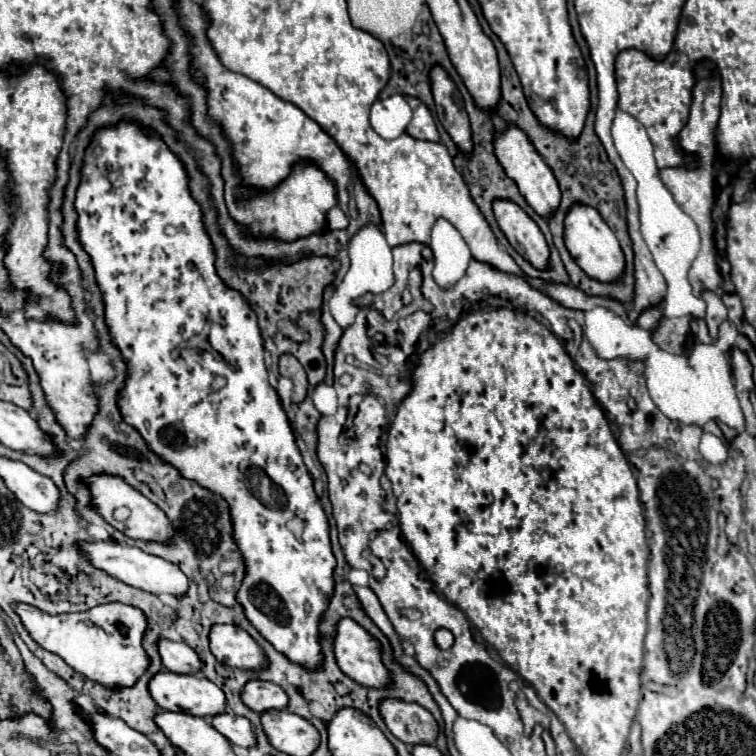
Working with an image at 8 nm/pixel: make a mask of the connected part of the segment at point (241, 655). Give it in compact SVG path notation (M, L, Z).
M214 624L208 632L210 652L216 660L244 670L256 670L266 664L264 652L254 642L254 638L238 626L232 624Z

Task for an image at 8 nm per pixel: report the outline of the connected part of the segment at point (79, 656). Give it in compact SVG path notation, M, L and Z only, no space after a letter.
M20 602L14 604L14 612L20 616L28 634L44 650L58 654L76 672L108 688L132 686L148 668L148 658L142 650L146 616L142 610L134 606L112 602L112 604L100 604L86 612L52 616L36 606Z

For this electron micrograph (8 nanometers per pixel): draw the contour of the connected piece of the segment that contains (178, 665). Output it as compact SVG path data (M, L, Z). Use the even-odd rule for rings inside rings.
M160 638L158 640L158 654L160 654L162 666L170 672L192 674L192 672L200 670L200 658L184 642L172 642L168 638Z

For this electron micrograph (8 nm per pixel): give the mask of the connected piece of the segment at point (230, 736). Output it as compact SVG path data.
M220 712L216 716L212 716L212 726L234 746L242 746L242 748L250 748L252 744L256 744L252 726L246 718L236 716L232 712Z

